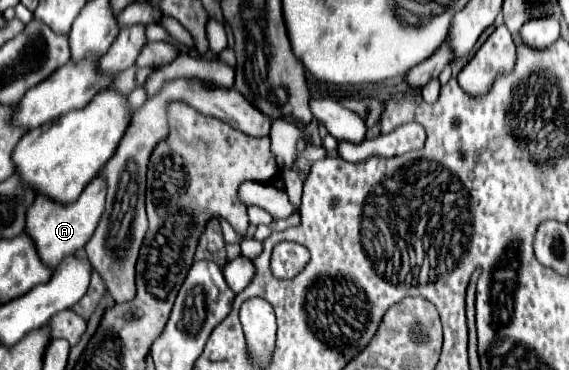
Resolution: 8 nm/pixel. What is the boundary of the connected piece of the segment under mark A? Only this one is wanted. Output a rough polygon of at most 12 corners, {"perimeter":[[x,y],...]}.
{"perimeter":[[98,176],[72,206],[36,198],[24,232],[56,270],[80,254],[104,210]]}

